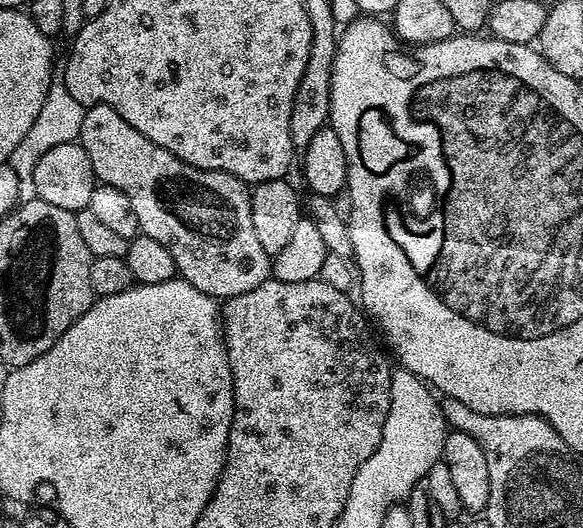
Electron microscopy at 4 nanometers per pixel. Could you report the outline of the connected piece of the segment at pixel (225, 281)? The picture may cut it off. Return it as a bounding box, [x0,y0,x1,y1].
[79,106,271,300]

